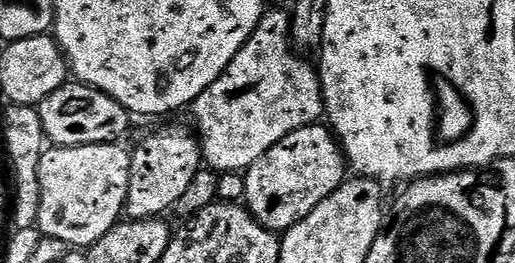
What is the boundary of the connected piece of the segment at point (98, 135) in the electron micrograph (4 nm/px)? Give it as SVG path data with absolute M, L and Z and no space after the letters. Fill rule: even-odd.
M67 82L36 105L39 126L49 144L59 148L110 143L115 137L117 121L125 118L125 109L109 96L80 82Z

